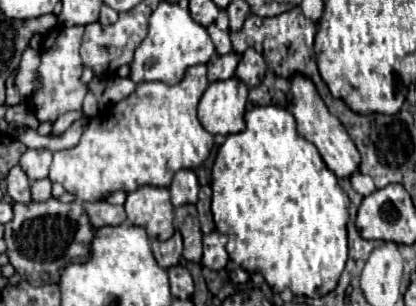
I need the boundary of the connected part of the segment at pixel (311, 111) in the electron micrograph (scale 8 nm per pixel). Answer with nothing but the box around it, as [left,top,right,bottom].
[286,78,362,178]

